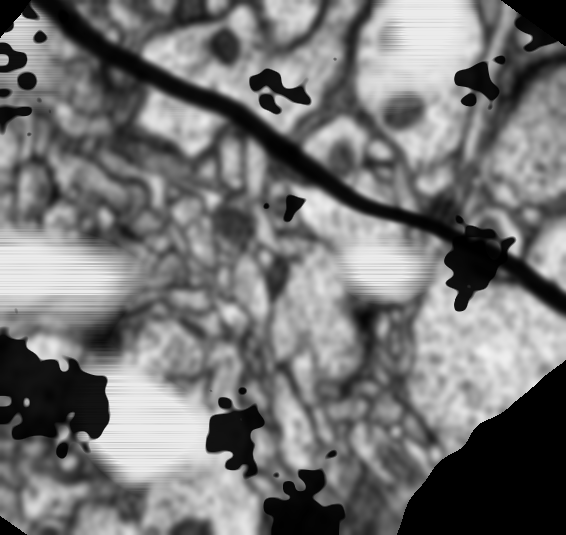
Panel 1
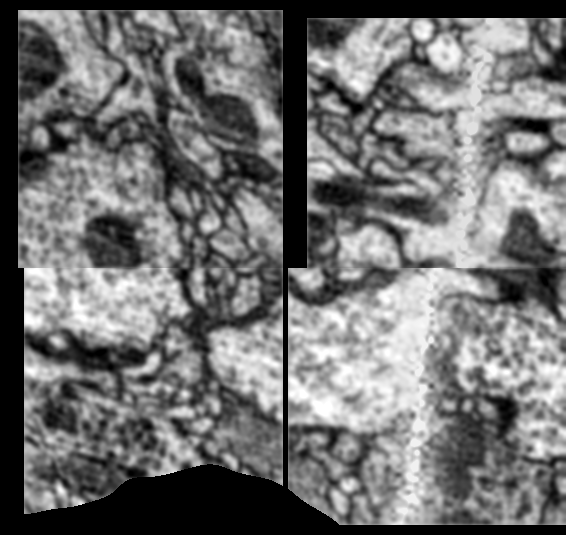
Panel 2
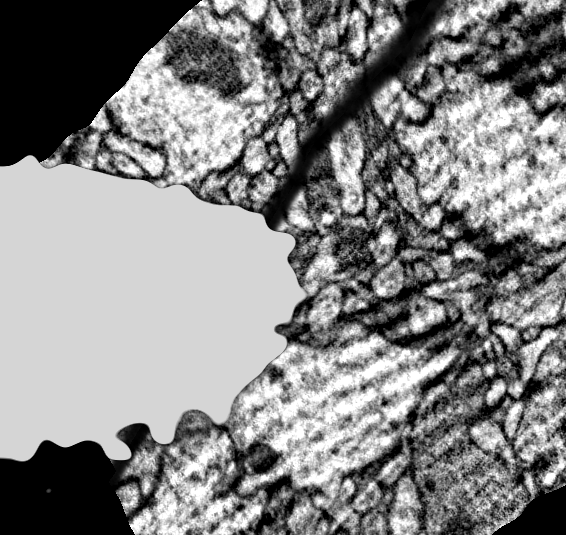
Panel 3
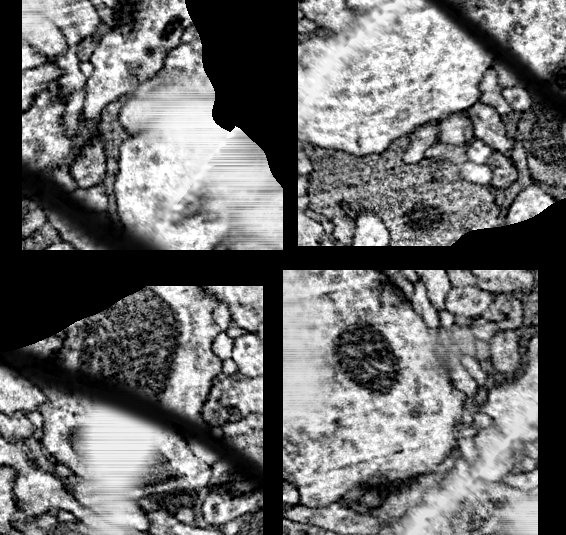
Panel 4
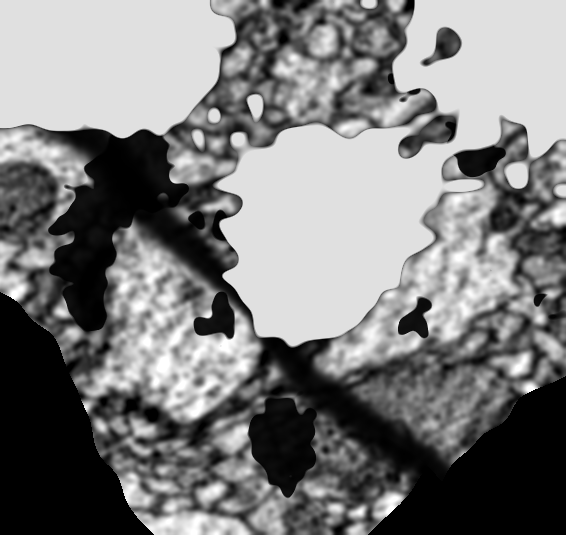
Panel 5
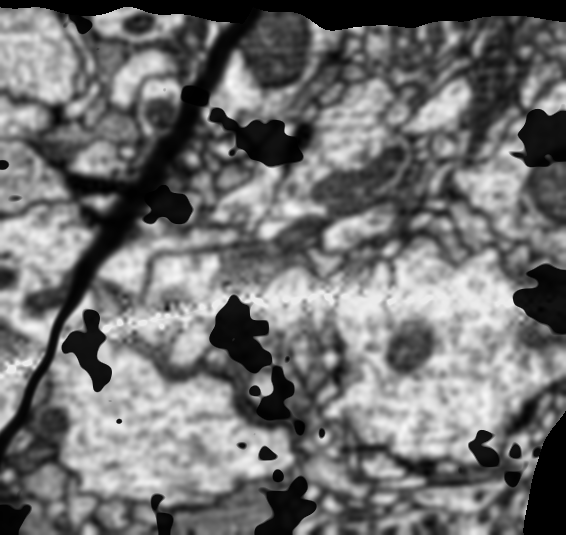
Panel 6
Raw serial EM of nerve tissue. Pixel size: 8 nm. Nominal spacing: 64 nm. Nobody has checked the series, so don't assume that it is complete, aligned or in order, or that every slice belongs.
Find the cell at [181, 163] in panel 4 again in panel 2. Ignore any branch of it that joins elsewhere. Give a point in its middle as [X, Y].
[549, 225]

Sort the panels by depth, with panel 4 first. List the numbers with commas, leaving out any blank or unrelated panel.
4, 2, 6, 5, 3, 1

